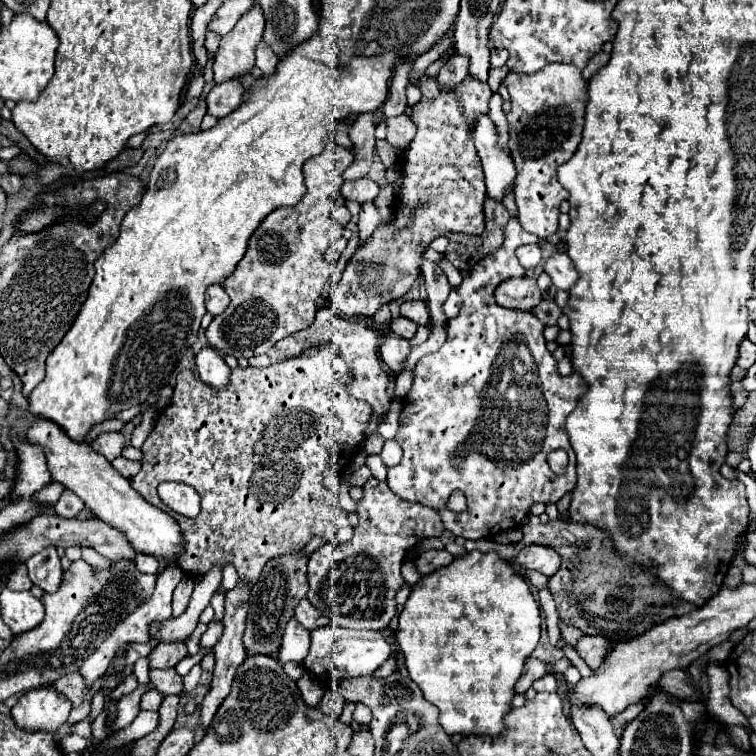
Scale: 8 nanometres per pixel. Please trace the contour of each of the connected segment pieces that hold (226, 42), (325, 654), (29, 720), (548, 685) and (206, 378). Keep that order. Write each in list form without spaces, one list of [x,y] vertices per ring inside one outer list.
[[[256,5],[252,11],[244,13],[230,33],[220,41],[214,61],[214,81],[226,83],[230,79],[242,77],[254,67],[254,51],[264,33],[262,9]]]
[[[326,625],[326,627],[314,629],[310,633],[310,639],[312,639],[312,645],[310,645],[308,657],[304,659],[304,669],[320,679],[324,677],[344,679],[344,677],[356,677],[356,675],[370,675],[390,657],[390,647],[382,631],[354,631],[338,625]]]
[[[38,687],[20,697],[12,707],[12,719],[20,729],[56,733],[66,723],[72,703],[50,687]]]
[[[548,673],[548,675],[540,677],[532,687],[534,687],[536,691],[548,691],[548,693],[554,693],[554,691],[558,691],[558,681],[556,681],[556,677],[554,677],[552,673]]]
[[[204,347],[196,355],[196,371],[204,383],[216,389],[226,389],[230,385],[232,369],[226,365],[224,357],[220,357],[212,347]]]

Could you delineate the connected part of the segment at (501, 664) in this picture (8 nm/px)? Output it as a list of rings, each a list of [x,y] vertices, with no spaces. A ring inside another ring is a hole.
[[[470,551],[464,557],[456,557],[450,565],[422,577],[414,587],[412,593],[404,605],[404,611],[400,613],[400,625],[398,625],[398,645],[404,653],[404,661],[408,667],[408,673],[412,677],[412,681],[420,687],[420,691],[424,693],[424,699],[428,699],[432,705],[436,705],[440,709],[440,717],[438,723],[444,727],[444,731],[448,735],[490,735],[490,737],[498,737],[506,733],[506,715],[512,711],[512,699],[516,695],[514,691],[514,683],[518,683],[518,677],[524,671],[524,661],[526,657],[536,649],[538,639],[540,639],[540,609],[536,599],[532,597],[532,591],[526,583],[524,577],[518,575],[516,567],[510,561],[500,559],[496,553],[480,553],[480,551]]]

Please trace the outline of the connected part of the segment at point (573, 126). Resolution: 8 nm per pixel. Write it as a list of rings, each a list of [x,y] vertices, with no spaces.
[[[550,63],[532,75],[508,73],[504,79],[512,109],[506,115],[510,127],[510,155],[516,165],[514,193],[518,207],[518,221],[528,231],[546,239],[558,233],[560,203],[568,199],[568,189],[558,181],[556,169],[566,163],[580,139],[584,127],[584,107],[586,107],[586,81],[580,69],[574,65]]]

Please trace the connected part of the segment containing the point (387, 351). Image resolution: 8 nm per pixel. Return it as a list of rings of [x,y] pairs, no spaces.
[[[388,333],[380,345],[380,359],[396,375],[404,371],[404,361],[410,355],[410,343],[394,333]]]

